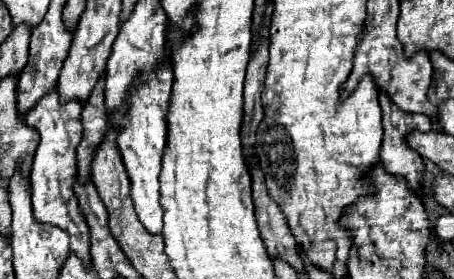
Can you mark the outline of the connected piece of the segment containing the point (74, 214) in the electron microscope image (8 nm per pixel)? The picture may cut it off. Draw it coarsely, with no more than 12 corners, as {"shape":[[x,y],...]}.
{"shape":[[45,94],[25,122],[41,136],[31,166],[33,216],[89,256],[73,180],[81,102]]}

